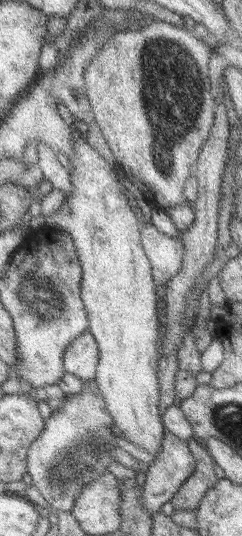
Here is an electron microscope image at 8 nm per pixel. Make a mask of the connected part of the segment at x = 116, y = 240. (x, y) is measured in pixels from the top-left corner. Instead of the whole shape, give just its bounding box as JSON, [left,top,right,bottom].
[43,125,164,457]

